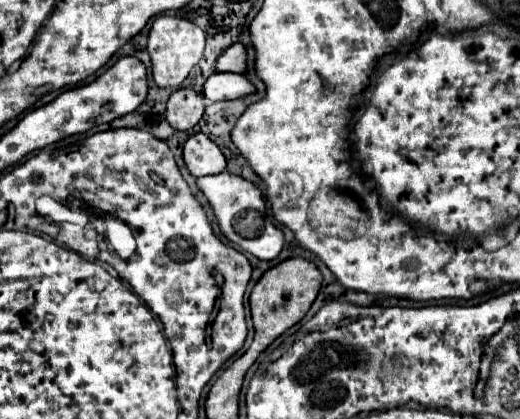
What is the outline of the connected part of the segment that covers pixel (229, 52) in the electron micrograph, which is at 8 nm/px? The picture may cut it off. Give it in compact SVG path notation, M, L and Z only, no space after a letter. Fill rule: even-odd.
M231 44L215 64L217 72L245 72L245 48L243 44Z

